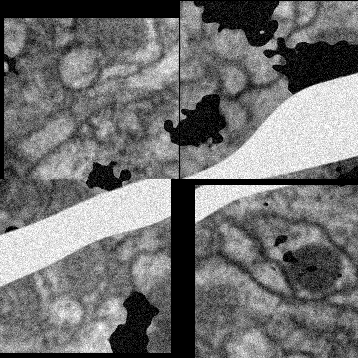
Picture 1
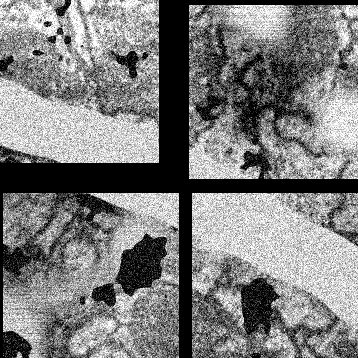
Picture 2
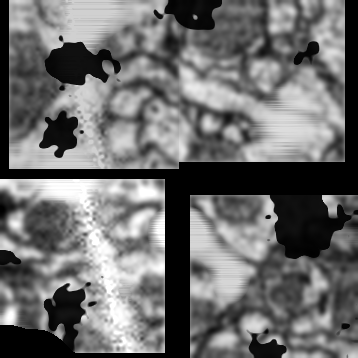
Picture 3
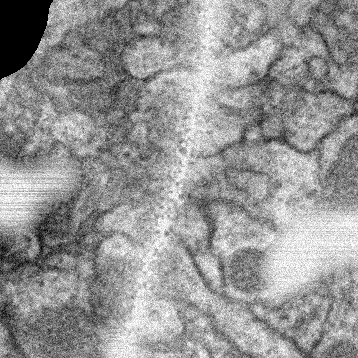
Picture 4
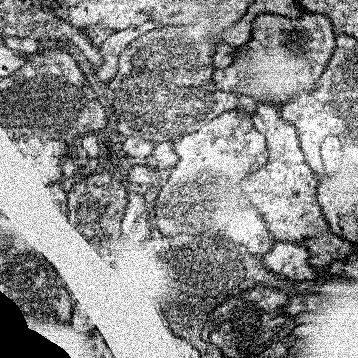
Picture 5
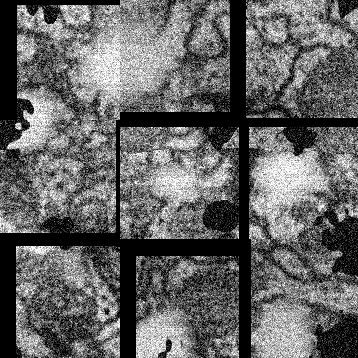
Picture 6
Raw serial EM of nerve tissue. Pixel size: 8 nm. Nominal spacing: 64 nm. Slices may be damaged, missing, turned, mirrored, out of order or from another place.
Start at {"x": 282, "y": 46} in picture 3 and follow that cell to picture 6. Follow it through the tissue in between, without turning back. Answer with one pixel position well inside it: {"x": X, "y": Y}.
{"x": 76, "y": 51}

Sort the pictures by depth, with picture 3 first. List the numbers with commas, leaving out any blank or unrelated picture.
3, 1, 4, 6, 5, 2

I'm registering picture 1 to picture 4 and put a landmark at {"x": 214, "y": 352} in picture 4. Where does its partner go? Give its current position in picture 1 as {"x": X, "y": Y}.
{"x": 319, "y": 357}

